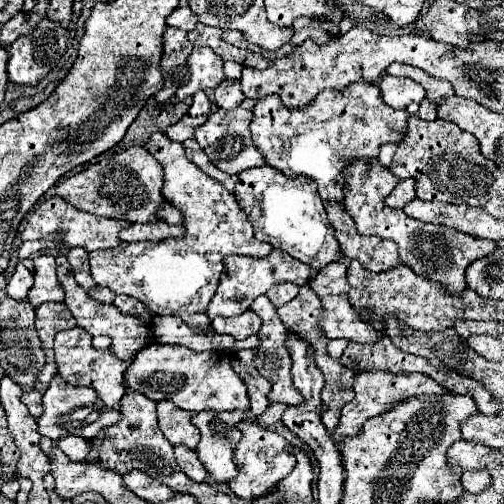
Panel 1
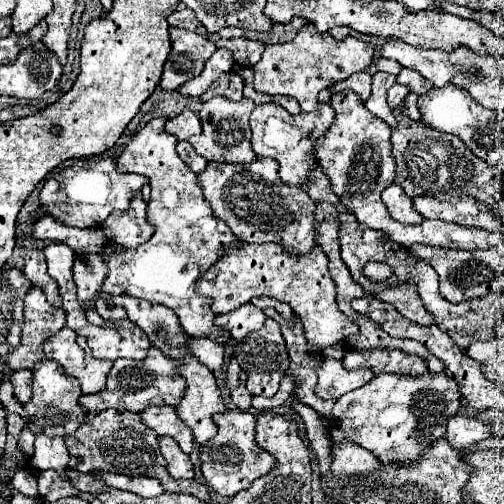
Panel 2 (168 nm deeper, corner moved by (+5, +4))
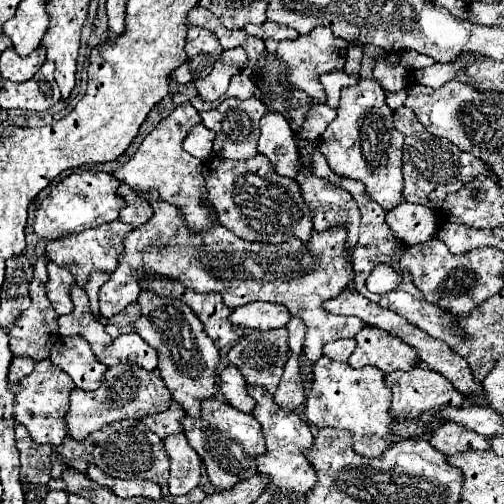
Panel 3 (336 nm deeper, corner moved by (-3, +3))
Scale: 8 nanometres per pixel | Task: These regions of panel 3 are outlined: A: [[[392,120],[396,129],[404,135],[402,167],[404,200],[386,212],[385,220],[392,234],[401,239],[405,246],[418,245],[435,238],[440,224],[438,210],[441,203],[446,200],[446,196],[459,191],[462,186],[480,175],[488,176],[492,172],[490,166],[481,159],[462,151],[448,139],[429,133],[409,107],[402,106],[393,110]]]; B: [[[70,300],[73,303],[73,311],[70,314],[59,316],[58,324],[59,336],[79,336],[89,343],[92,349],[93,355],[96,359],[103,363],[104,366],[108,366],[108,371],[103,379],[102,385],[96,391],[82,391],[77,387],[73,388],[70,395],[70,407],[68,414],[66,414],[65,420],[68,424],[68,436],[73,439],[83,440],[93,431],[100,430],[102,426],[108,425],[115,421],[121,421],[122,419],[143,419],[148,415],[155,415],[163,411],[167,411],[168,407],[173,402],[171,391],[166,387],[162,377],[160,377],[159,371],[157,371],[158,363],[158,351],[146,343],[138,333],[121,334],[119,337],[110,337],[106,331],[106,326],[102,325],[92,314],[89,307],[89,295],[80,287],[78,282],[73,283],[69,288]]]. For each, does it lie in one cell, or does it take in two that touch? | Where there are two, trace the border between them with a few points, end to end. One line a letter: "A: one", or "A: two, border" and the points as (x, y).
A: two, border (404, 200), (430, 206), (437, 211)
B: two, border (109, 368), (112, 365), (125, 363), (138, 364), (148, 370), (156, 370)

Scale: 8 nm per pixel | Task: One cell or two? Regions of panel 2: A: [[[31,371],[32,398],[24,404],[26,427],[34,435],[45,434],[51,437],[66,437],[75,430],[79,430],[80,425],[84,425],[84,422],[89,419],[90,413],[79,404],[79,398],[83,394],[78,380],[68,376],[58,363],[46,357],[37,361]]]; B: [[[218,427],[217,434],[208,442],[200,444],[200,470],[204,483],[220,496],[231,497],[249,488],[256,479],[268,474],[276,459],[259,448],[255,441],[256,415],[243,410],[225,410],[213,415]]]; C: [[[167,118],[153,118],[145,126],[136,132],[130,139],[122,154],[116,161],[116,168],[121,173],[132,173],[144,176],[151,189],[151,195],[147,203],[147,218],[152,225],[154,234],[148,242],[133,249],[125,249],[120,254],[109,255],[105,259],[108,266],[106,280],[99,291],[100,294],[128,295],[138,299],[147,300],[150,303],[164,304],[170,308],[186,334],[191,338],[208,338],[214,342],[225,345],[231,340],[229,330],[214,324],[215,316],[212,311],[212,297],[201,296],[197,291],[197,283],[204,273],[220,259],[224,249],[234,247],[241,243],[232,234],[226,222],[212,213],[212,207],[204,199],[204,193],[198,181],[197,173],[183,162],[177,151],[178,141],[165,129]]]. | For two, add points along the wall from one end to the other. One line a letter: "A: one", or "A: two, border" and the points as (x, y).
A: one
B: one
C: one

